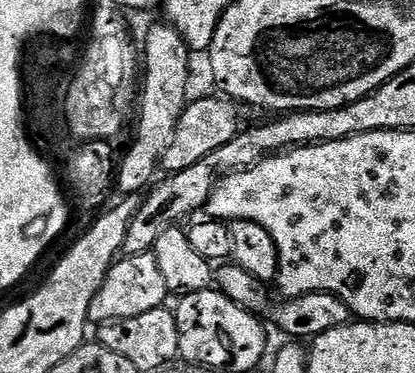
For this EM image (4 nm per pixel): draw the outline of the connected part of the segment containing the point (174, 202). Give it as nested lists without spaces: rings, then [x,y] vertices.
[[[201,160],[196,166],[188,166],[188,170],[180,170],[162,178],[166,180],[159,179],[141,197],[136,214],[128,226],[128,234],[124,238],[122,252],[128,256],[149,252],[165,228],[175,227],[182,222],[178,220],[192,215],[193,212],[201,213],[205,209],[206,203],[209,202],[216,183],[212,165],[210,160]]]

